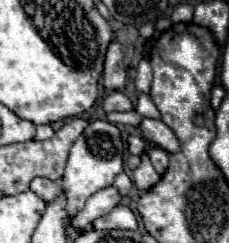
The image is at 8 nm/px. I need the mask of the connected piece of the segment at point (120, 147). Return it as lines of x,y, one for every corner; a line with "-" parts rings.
94,120
92,124
88,124
88,128
82,132
82,136
78,136
78,140
70,148
66,172
60,182
62,192
66,196
68,218
72,218
76,212
80,212
92,194
96,194
98,190
102,190
106,186
112,186
116,174
120,174
124,170
122,152
124,152
124,144
120,138
120,130
108,120

